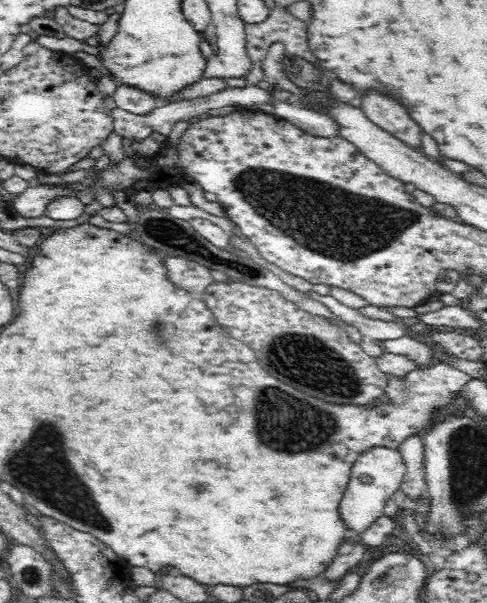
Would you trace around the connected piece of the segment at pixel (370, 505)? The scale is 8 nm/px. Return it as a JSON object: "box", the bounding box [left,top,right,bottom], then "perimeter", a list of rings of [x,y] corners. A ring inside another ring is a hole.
{"box":[341,447,406,531],"perimeter":[[[375,447],[370,453],[364,454],[356,461],[351,469],[351,479],[347,487],[347,495],[341,505],[343,519],[347,521],[353,531],[364,531],[379,517],[384,514],[383,508],[387,499],[400,489],[406,473],[406,464],[398,450],[388,447]]]}

